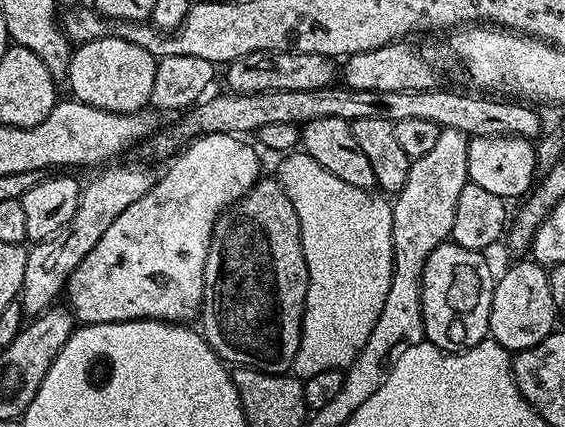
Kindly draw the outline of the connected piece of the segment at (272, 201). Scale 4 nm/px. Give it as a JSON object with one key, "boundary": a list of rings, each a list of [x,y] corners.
{"boundary":[[[261,178],[244,195],[244,198],[235,204],[234,209],[229,210],[223,216],[222,222],[212,234],[212,244],[210,245],[210,253],[206,257],[206,269],[204,270],[204,301],[202,310],[198,316],[198,323],[201,323],[199,326],[202,328],[203,337],[214,349],[214,353],[224,360],[225,364],[235,365],[236,367],[249,367],[255,371],[261,371],[264,375],[289,374],[292,370],[294,357],[298,353],[298,345],[300,344],[300,330],[302,329],[302,321],[304,320],[307,288],[308,270],[306,269],[306,257],[302,253],[302,245],[300,244],[298,213],[290,201],[290,197],[286,197],[286,193],[281,189],[279,182],[275,178]]]}

